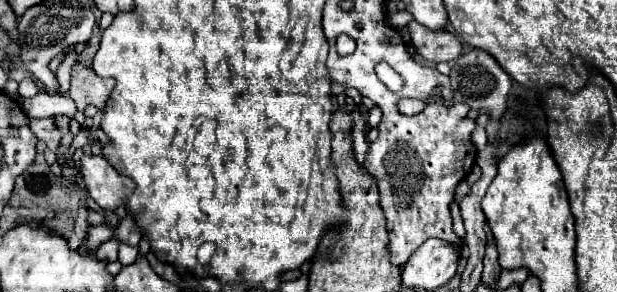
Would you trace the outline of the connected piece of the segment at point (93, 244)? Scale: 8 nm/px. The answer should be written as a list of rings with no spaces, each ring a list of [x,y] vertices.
[[[99,224],[99,226],[91,226],[87,232],[87,252],[95,252],[103,242],[113,238],[113,226],[109,224]]]

